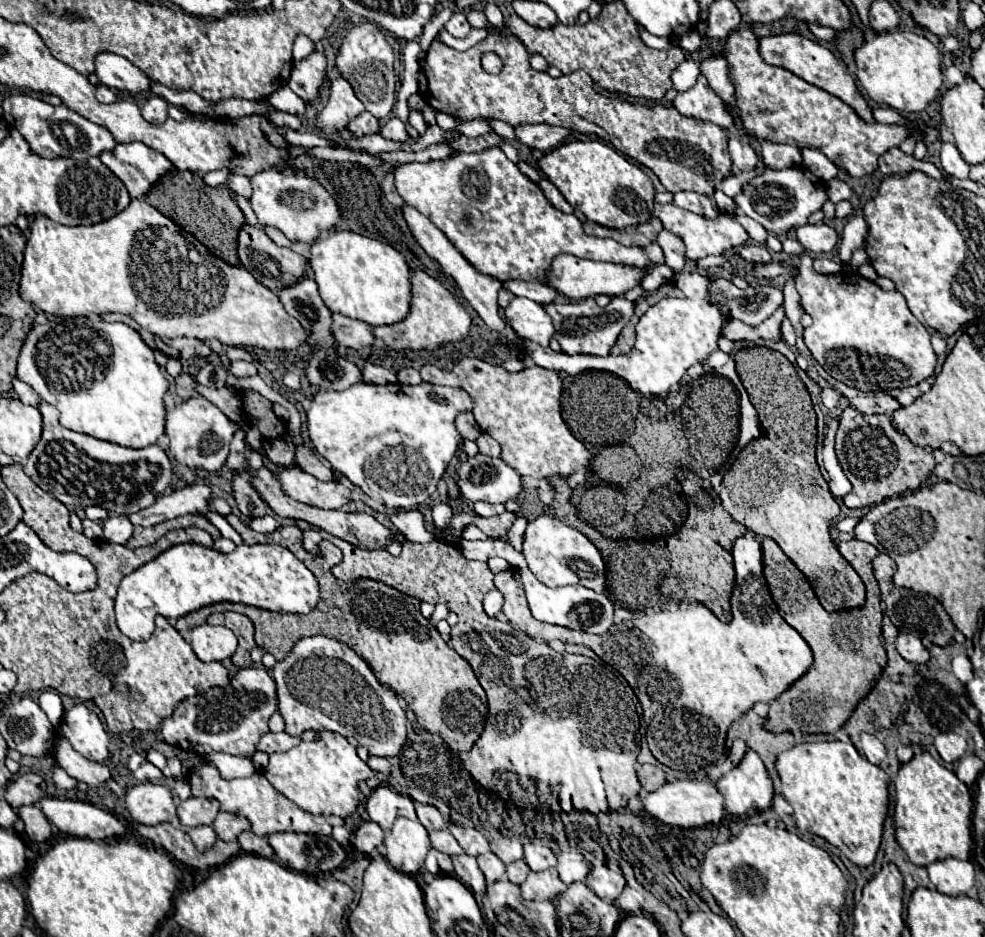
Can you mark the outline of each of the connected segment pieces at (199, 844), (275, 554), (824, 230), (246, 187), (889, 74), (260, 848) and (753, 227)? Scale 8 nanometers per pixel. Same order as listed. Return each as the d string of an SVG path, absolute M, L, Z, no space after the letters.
M211 826L189 828L187 834L191 836L191 840L193 840L193 844L195 844L195 848L197 848L199 852L209 850L209 848L215 844L215 840L217 840L217 834L215 834L215 830L213 830Z
M187 542L171 546L153 558L153 562L147 562L137 572L125 576L117 590L115 614L117 626L125 636L131 640L147 640L153 634L153 620L157 614L177 620L179 616L215 602L241 602L271 612L307 614L317 606L317 600L317 578L283 546L239 544L231 554L223 554L215 548Z
M825 222L805 224L797 228L797 240L803 244L805 250L823 254L823 252L831 252L837 246L837 232Z
M235 174L235 176L229 176L227 178L227 186L233 190L233 192L237 192L239 196L243 196L243 198L251 198L251 184L249 184L249 178L245 178L245 176L239 176L239 174Z
M883 32L867 40L861 48L855 50L857 60L857 80L867 92L867 96L889 108L895 108L903 114L917 114L927 108L939 94L943 84L941 74L941 54L925 38L913 32Z
M251 830L247 832L241 832L239 838L237 838L239 846L243 852L249 852L249 854L257 854L257 856L263 856L263 858L273 858L273 850L269 846L269 842L265 838L259 838L257 834L253 834Z
M733 216L739 224L743 224L743 228L749 232L749 236L755 240L755 242L759 242L759 244L765 244L765 240L767 240L767 230L763 228L763 226L759 226L759 222L755 222L755 220L751 220L751 218L743 218L743 216Z

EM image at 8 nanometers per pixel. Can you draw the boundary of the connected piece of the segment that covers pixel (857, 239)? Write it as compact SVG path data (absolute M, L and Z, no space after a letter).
M851 216L845 230L843 230L841 244L839 244L839 258L841 258L843 270L855 272L855 268L851 268L849 260L851 260L851 254L857 248L865 246L865 238L867 238L867 222L865 222L865 218L863 216Z

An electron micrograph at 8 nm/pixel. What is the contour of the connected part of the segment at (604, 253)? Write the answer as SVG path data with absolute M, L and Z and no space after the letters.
M489 148L479 154L457 154L441 162L427 164L401 164L395 168L395 186L403 200L415 206L421 214L429 216L431 222L449 238L449 242L471 262L475 270L481 274L493 276L501 282L507 280L523 280L523 282L539 282L545 284L547 268L551 268L555 256L573 254L577 258L599 260L599 262L619 262L619 264L635 264L647 266L651 260L643 254L641 248L623 246L611 238L595 238L583 232L583 226L575 214L563 214L553 208L553 204L545 198L541 188L531 182L519 168L503 154L501 148Z

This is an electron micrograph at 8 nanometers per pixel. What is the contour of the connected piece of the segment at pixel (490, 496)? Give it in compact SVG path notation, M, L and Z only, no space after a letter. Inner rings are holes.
M477 454L461 464L457 486L467 502L491 502L505 504L517 498L521 490L521 476L507 466L501 458Z

